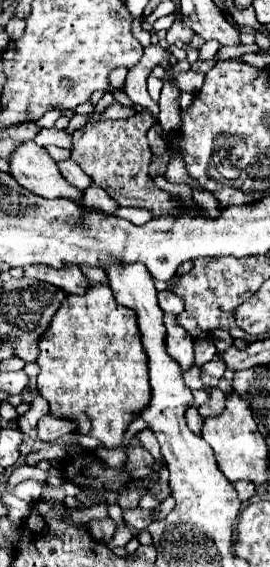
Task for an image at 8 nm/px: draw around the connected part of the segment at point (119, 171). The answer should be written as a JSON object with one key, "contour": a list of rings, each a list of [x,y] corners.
{"contour":[[[135,115],[129,119],[119,121],[97,121],[91,125],[85,125],[83,129],[77,129],[73,133],[73,161],[97,183],[101,189],[109,193],[111,199],[115,199],[123,207],[141,207],[141,191],[145,191],[143,207],[151,209],[153,217],[163,217],[163,213],[179,213],[179,205],[161,191],[157,185],[153,185],[153,179],[149,177],[149,145],[147,145],[147,123],[135,123]]]}

